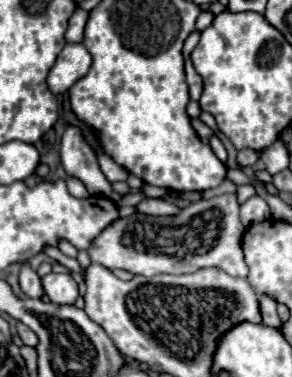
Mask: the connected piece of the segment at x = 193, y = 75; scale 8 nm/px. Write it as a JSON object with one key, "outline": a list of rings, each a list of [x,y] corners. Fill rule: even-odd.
{"outline":[[[187,58],[187,62],[185,62],[185,72],[187,72],[187,84],[189,84],[191,100],[199,100],[199,98],[201,98],[201,92],[203,92],[203,80],[201,80],[201,76],[195,72],[191,58]]]}

